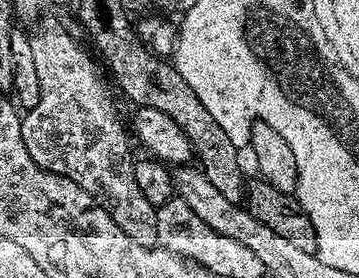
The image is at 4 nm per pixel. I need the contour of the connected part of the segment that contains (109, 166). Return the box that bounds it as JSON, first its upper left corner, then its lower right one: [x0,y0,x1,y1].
[22,27,158,248]

